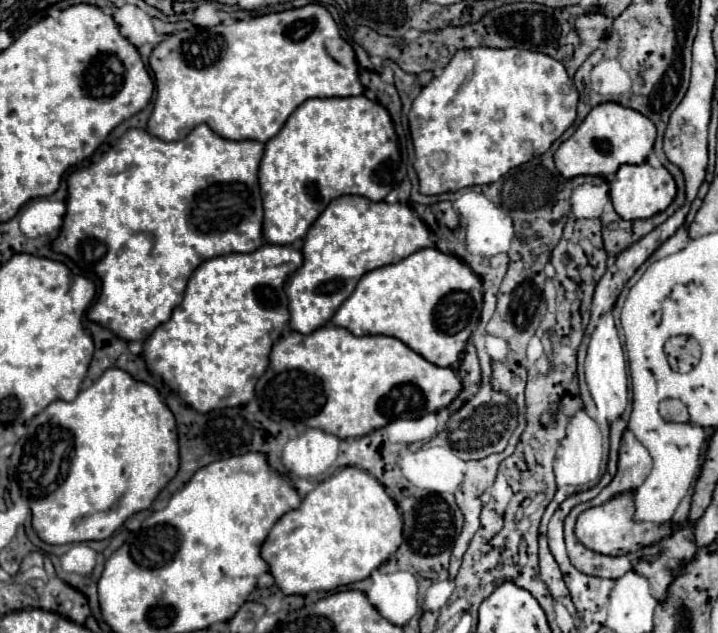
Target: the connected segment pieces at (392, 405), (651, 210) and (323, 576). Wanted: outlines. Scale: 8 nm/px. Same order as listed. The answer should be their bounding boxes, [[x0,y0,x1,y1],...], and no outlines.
[[257,325,463,439],[609,163,677,219],[261,467,403,595]]

